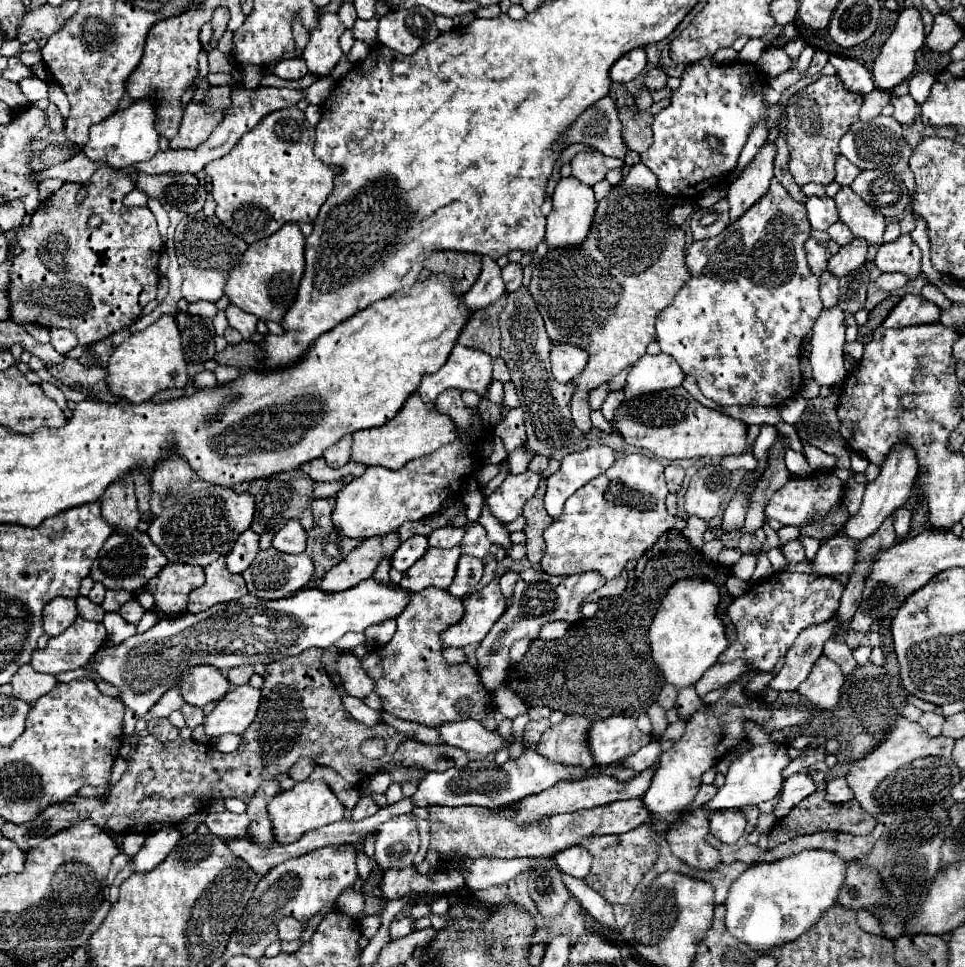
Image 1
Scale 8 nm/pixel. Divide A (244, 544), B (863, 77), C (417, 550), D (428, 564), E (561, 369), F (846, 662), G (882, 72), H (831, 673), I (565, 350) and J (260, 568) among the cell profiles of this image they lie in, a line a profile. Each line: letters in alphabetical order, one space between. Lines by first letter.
A
B
C
D
E I
F
G
H
J

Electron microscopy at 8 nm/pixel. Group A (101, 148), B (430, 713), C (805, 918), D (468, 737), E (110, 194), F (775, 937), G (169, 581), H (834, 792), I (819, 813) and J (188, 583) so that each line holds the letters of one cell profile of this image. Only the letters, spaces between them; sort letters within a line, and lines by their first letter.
A
B
C F
D
E
G J
H
I

